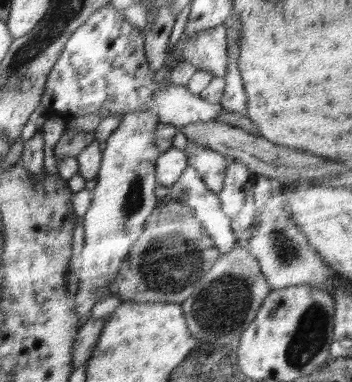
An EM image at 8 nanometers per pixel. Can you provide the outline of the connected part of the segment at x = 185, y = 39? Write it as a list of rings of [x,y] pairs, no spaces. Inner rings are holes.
[[[220,24],[190,36],[183,33],[169,57],[167,61],[176,57],[194,64],[198,70],[210,70],[214,76],[224,77],[228,60],[227,29]]]

